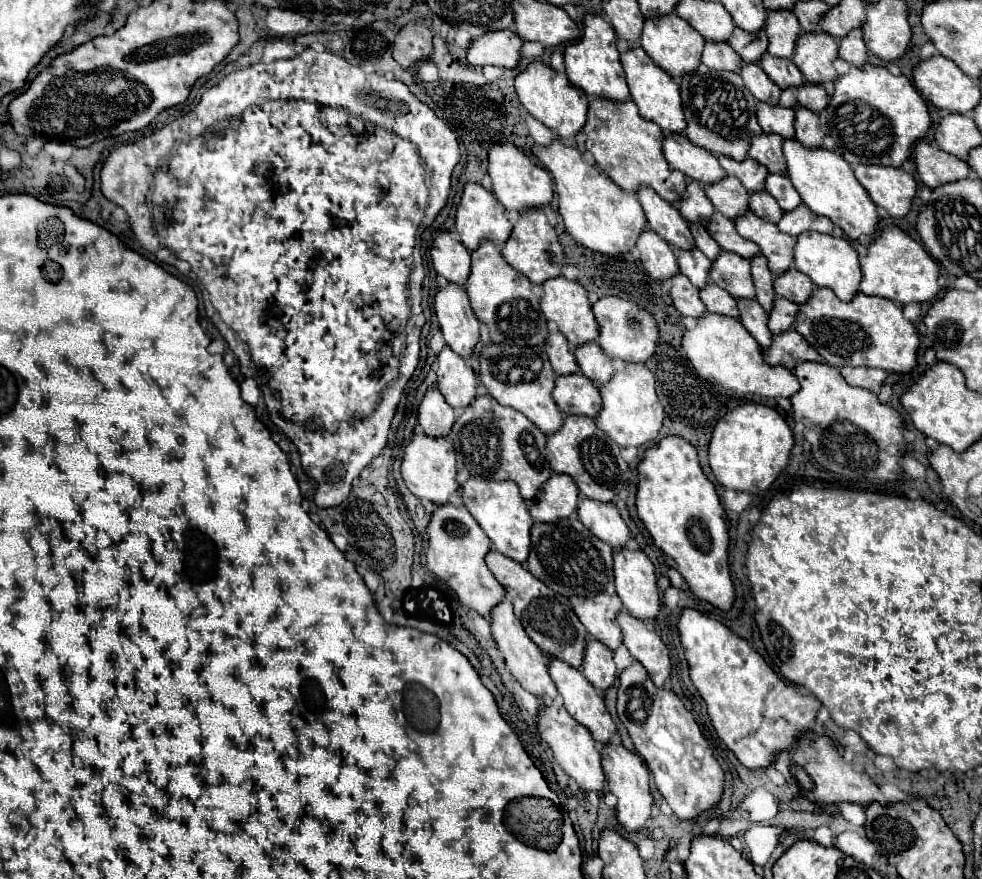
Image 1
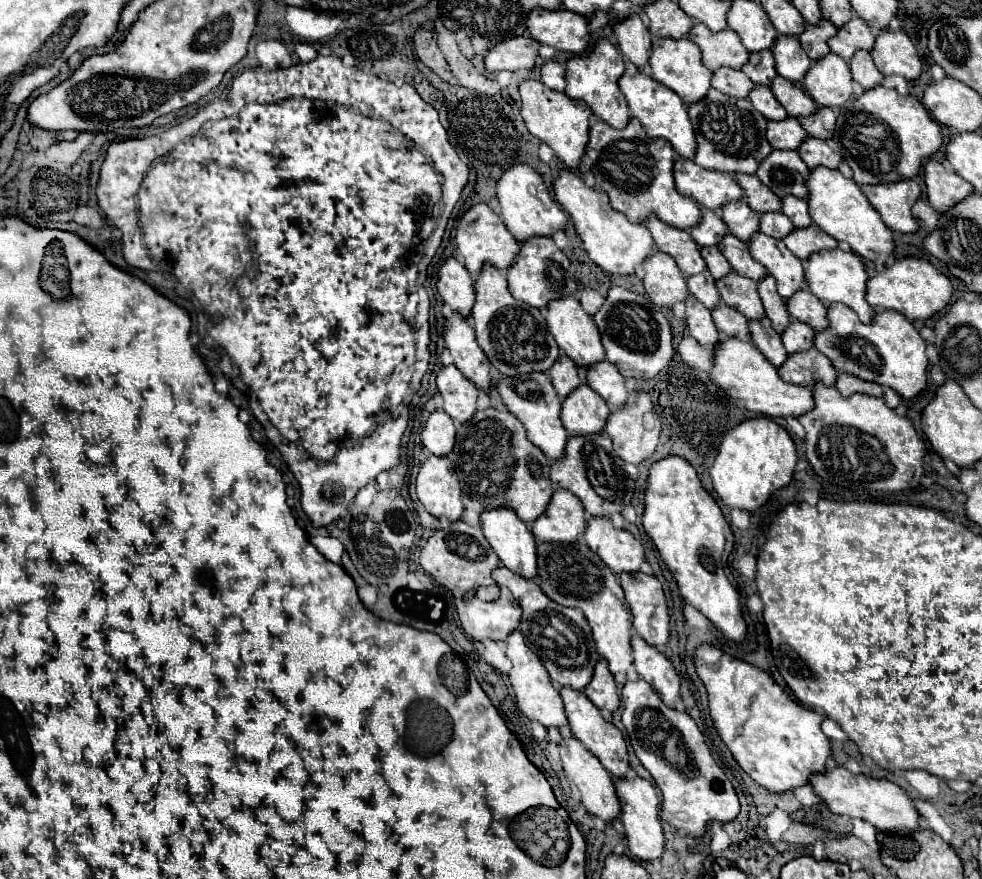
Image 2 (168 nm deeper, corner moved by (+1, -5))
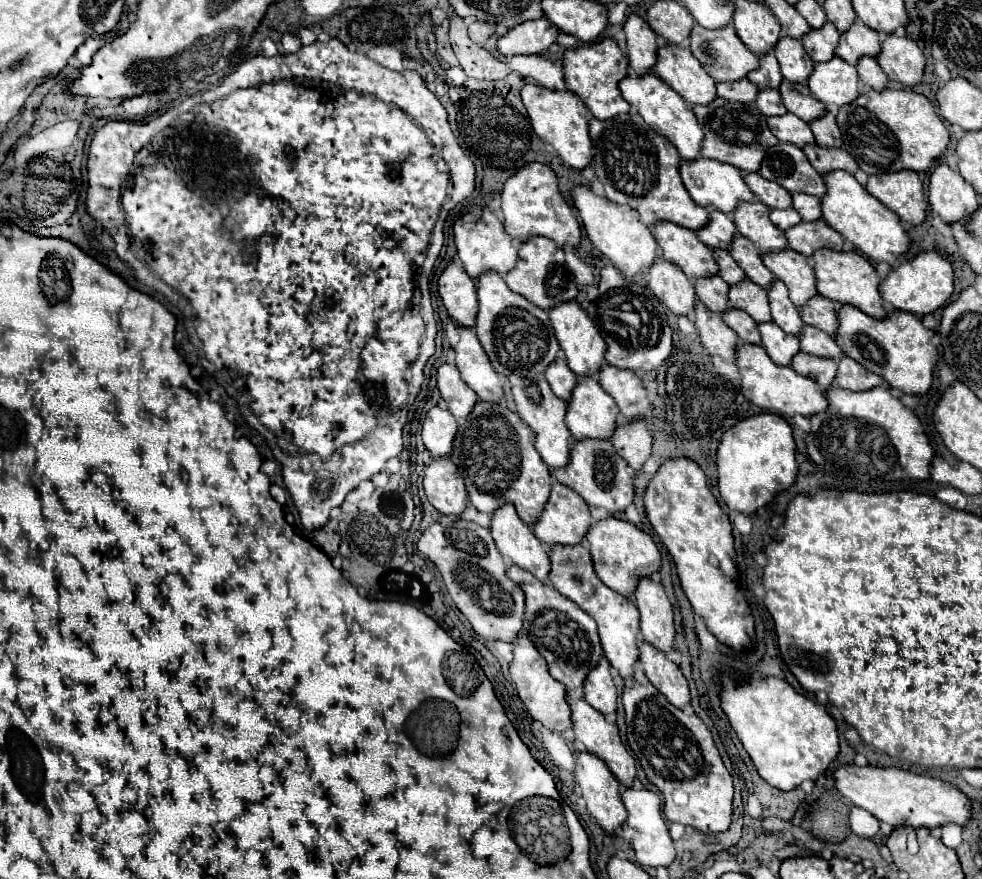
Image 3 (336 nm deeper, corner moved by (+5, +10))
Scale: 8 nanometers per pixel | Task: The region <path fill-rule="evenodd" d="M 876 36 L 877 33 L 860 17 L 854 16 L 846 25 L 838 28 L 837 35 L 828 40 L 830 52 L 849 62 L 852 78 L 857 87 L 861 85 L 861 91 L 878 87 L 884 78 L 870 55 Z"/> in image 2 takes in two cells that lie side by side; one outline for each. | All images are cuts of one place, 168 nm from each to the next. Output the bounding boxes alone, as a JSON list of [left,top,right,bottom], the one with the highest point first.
[[829,17,877,62],[850,50,884,91]]

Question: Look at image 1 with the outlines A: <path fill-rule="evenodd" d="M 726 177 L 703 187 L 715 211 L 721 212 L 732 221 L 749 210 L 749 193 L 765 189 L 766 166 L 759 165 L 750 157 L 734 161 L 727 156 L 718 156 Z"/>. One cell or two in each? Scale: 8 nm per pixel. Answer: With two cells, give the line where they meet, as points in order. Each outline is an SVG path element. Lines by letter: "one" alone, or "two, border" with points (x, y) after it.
A: two, border (726, 175), (733, 175), (749, 192)

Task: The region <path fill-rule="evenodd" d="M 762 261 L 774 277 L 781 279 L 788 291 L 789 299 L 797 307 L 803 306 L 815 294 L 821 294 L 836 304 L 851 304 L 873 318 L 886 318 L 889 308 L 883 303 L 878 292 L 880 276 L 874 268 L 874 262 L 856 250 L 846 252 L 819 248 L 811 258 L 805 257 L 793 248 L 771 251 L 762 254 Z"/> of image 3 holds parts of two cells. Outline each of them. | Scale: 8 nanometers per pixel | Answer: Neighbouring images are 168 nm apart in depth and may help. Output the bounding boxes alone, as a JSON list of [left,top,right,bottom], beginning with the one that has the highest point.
[[762,247,818,306],[811,248,889,318]]

